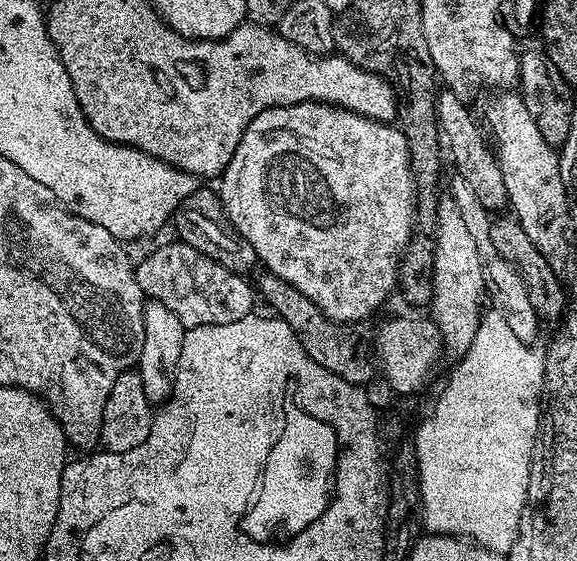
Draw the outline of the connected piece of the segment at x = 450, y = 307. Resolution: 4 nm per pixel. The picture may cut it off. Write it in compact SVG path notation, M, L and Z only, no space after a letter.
M444 194L436 201L436 219L434 221L434 247L432 249L432 302L431 319L436 321L440 331L442 348L452 358L459 358L470 350L474 334L480 325L482 309L480 299L485 299L484 265L470 238L470 230L462 222L462 214L456 205L456 199Z

